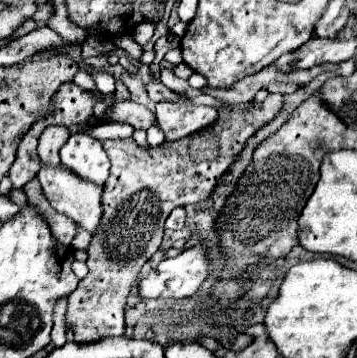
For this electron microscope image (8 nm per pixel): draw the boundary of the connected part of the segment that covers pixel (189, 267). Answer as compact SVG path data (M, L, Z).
M204 246L182 250L176 258L162 260L154 272L138 282L140 298L188 298L198 292L208 274L208 256Z

